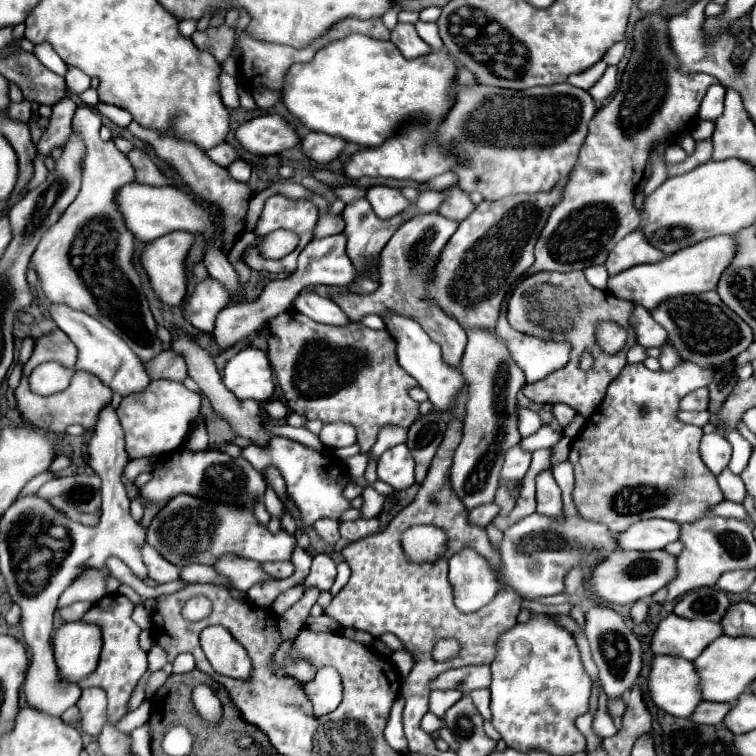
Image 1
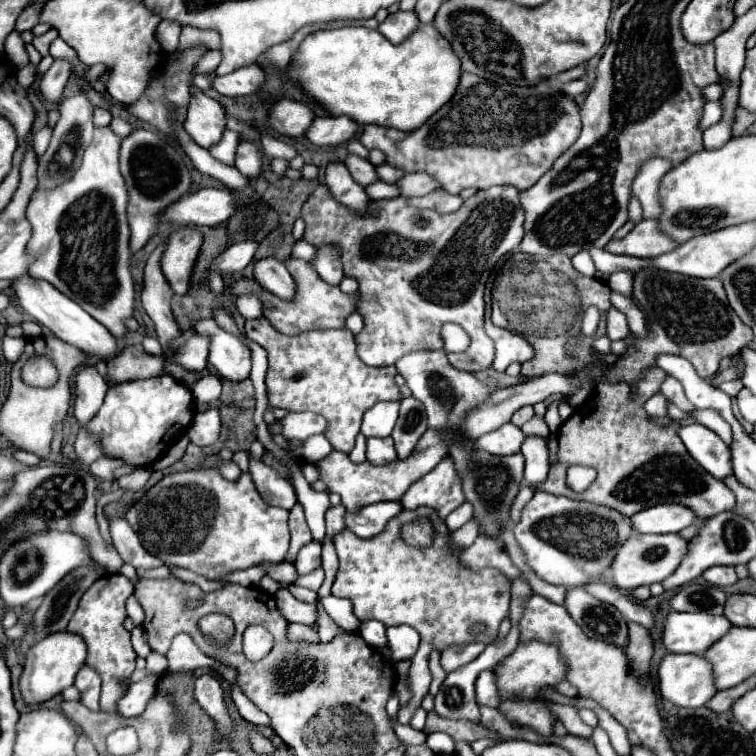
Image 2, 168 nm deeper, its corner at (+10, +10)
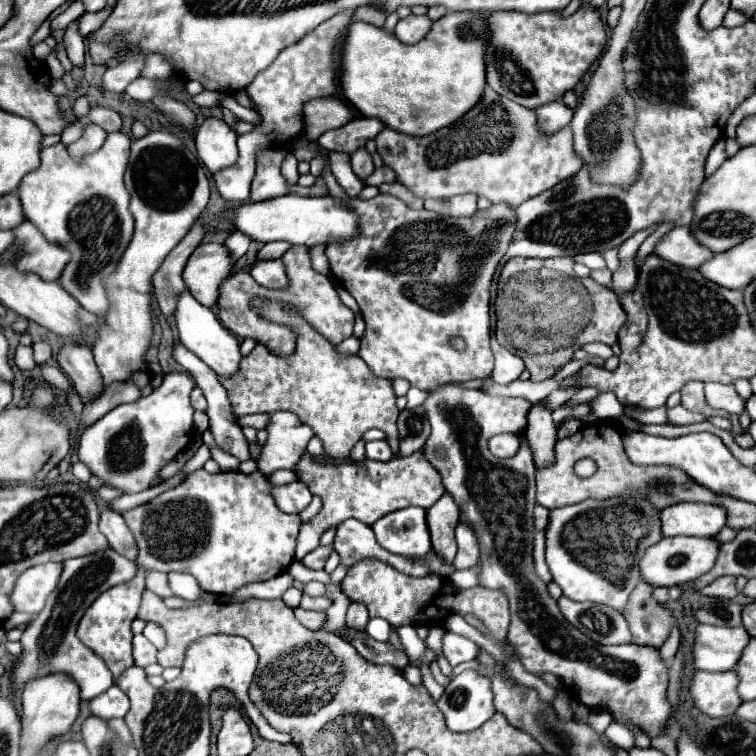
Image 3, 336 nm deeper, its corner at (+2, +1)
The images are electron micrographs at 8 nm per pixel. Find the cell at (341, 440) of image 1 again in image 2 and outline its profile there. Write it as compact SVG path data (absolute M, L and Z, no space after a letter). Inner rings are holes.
M290 412L280 420L282 438L284 440L306 440L308 436L322 434L326 428L326 420L314 412Z

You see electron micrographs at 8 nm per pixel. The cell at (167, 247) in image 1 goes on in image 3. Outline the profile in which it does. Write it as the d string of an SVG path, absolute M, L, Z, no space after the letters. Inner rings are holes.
M200 243L190 255L182 279L200 305L212 307L218 299L218 287L228 279L230 271L232 261L224 245Z

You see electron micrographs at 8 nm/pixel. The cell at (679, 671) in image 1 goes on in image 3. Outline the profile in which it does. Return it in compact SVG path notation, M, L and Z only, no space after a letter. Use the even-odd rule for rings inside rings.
M694 671L690 683L690 697L694 707L708 717L726 717L732 715L742 699L736 693L738 675L734 671L708 673Z

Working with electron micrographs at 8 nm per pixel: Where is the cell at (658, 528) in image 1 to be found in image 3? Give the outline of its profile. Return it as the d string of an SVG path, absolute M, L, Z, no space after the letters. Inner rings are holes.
M678 503L660 511L664 537L712 537L726 523L726 511L706 503Z

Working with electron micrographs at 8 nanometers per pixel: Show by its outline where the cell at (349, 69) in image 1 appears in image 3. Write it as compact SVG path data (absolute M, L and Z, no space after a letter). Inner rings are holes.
M446 13L416 45L398 43L380 27L352 23L342 45L340 89L362 117L376 117L398 133L424 137L460 119L480 99L486 85L484 47L484 13Z

